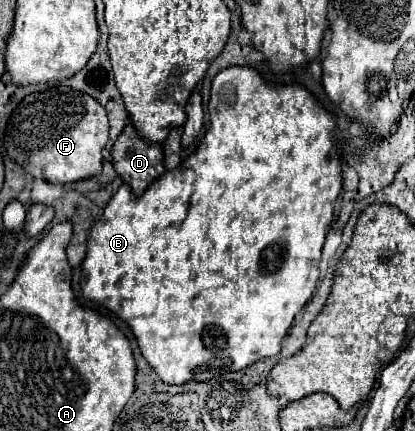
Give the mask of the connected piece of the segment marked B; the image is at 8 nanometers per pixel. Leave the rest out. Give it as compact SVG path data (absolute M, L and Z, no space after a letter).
M232 66L216 74L210 90L210 128L200 140L194 154L190 154L180 168L160 176L142 196L134 196L128 186L120 186L104 208L104 214L94 222L88 236L88 250L82 262L82 272L86 276L86 286L82 296L86 300L102 304L106 310L114 312L124 320L142 352L146 362L154 368L166 384L184 384L190 380L206 382L216 374L242 370L262 358L276 356L280 352L282 338L286 336L294 316L304 308L318 282L318 260L324 244L326 230L334 220L334 202L342 192L342 156L335 145L334 130L336 118L318 106L316 98L302 86L270 86L266 84L254 68Z

